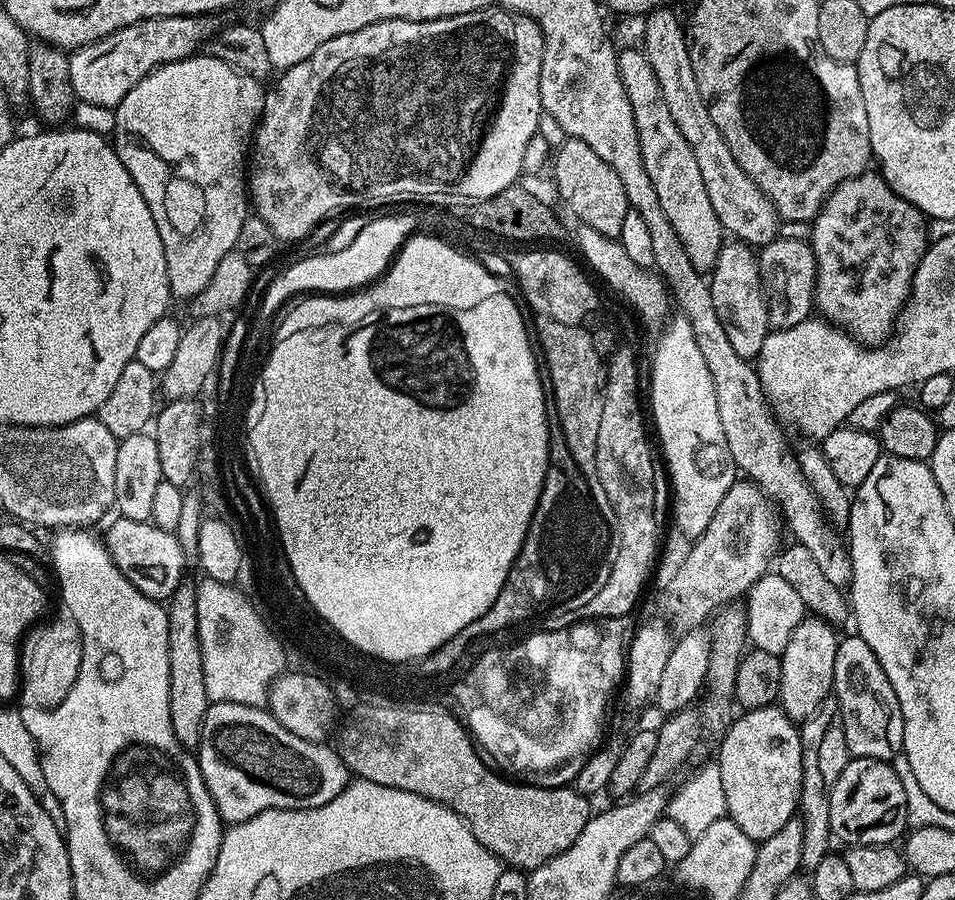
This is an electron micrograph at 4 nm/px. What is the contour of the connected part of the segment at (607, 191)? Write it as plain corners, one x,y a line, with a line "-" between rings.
569,137
557,147
552,168
561,198
581,223
612,239
620,235
623,219
630,211
624,185
616,172
580,139

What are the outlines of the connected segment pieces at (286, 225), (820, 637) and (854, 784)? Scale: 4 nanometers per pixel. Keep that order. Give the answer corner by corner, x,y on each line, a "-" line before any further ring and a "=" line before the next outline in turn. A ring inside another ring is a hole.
489,6
489,7
487,7
487,8
482,8
482,9
478,9
478,10
474,10
474,11
473,11
473,12
472,12
472,13
464,13
464,14
454,14
454,15
453,15
453,16
452,16
452,17
440,17
440,18
438,18
438,19
437,19
437,20
428,20
428,21
412,21
412,20
382,20
382,21
378,21
378,22
376,22
376,23
374,23
374,24
372,24
372,25
370,25
370,26
362,26
362,30
354,30
354,31
353,31
353,32
351,32
351,33
350,33
350,34
338,34
338,38
330,38
330,42
322,42
322,46
318,46
318,50
314,50
314,54
313,54
313,55
312,55
312,56
311,56
311,57
310,57
310,58
302,58
302,62
298,62
298,63
297,63
297,64
295,64
295,65
294,65
294,66
290,66
290,67
289,67
289,68
286,68
286,69
283,69
283,71
281,71
281,72
280,72
280,73
279,73
279,75
277,75
277,76
280,76
280,77
278,77
278,78
277,78
277,80
276,80
276,85
274,85
274,86
273,86
273,88
272,88
272,89
271,89
271,88
270,88
270,87
269,87
269,88
268,88
268,89
267,89
267,91
265,91
265,94
264,94
264,109
263,109
263,110
262,110
262,114
261,114
261,115
260,115
260,122
259,122
259,124
257,124
257,126
256,126
256,130
255,130
255,133
254,133
254,139
253,139
253,142
252,142
252,147
251,147
251,149
250,149
250,159
249,159
249,161
248,161
248,163
247,163
247,165
246,165
246,187
247,187
247,189
248,189
248,195
249,195
249,197
250,197
250,204
251,204
251,207
252,207
252,208
253,208
253,209
254,209
254,212
255,212
255,215
258,215
258,216
260,216
260,217
261,217
261,218
262,218
262,222
266,222
266,226
270,226
270,230
274,230
274,234
275,234
275,235
276,235
276,238
277,238
277,241
280,241
280,242
284,242
284,240
304,240
304,239
305,239
305,240
306,240
306,241
307,241
307,240
308,240
308,239
309,239
309,237
311,237
311,234
312,234
312,231
313,231
313,230
314,230
314,229
315,229
315,228
317,228
317,226
319,226
319,224
322,224
322,223
325,223
325,220
326,220
326,218
328,218
328,215
330,215
330,214
331,214
331,212
344,212
344,211
346,211
346,210
347,210
347,208
376,208
376,207
378,207
378,206
379,206
379,204
396,204
396,203
398,203
398,202
399,202
399,200
423,200
423,201
427,201
427,200
428,200
428,199
429,199
429,195
430,195
430,194
431,194
431,192
440,192
440,193
441,193
441,192
455,192
455,193
464,193
464,195
468,195
468,196
486,196
486,195
494,195
494,194
496,194
496,193
497,193
497,192
499,192
499,191
500,191
500,190
503,190
503,189
505,189
505,188
507,188
507,186
508,186
508,185
509,185
509,183
510,183
510,182
511,182
511,181
513,181
513,180
515,180
515,179
516,179
516,180
520,180
520,179
521,179
521,176
522,176
522,173
523,173
523,155
524,155
524,154
525,154
525,152
526,152
526,150
527,150
527,147
528,147
528,146
530,146
530,140
531,140
531,139
532,139
532,138
534,138
534,137
535,137
535,136
536,136
536,135
538,135
538,133
539,133
539,130
540,130
540,118
541,118
541,115
542,115
542,109
541,109
541,105
540,105
540,94
539,94
539,82
538,82
538,78
539,78
539,76
540,76
540,59
541,59
541,58
542,58
542,57
543,57
543,50
544,50
544,46
543,46
543,35
542,35
542,33
541,33
541,32
540,32
540,30
539,30
539,27
538,27
538,25
537,25
537,24
536,24
536,22
535,22
535,21
533,21
533,20
531,20
531,18
530,18
530,17
528,17
528,16
524,16
524,15
523,15
523,14
522,14
522,13
518,13
518,12
512,12
512,11
508,11
508,9
506,9
506,8
504,8
504,7
499,7
499,6
=
805,615
803,622
794,630
790,643
786,645
782,662
782,690
778,701
779,707
791,720
802,722
822,706
827,696
833,695
834,654
838,643
837,629
816,616
=
861,756
849,759
846,770
838,774
838,782
830,790
830,826
837,841
845,840
843,843
848,846
874,846
892,844
905,835
909,827
906,810
909,789
892,767
886,760

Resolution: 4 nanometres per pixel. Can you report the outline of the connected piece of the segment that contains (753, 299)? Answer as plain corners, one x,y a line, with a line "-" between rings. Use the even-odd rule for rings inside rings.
726,242
720,248
716,265
710,273
710,285
713,294
714,309
718,314
718,321
722,324
736,354
748,361
755,361
762,350
762,342
766,342
770,325
768,323
768,300
764,296
764,287
760,281
760,261
757,253
743,242

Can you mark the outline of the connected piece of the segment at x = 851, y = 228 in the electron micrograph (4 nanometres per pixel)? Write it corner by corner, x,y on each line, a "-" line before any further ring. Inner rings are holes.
869,170
863,172
860,176
842,180
839,186
828,195
824,205
820,207
820,213
810,224
810,228
812,228
810,243
814,254
814,262
816,263
815,311
829,324
834,324
837,328
844,329
853,340
858,340
860,343
869,346
884,343
892,335
900,319
900,313
904,311
904,305
907,304
909,296
912,295
912,279
918,270
918,262
922,262
924,252
928,249
930,235
928,236
928,228
924,223
926,223
924,213
914,206
910,206
910,202
906,202
906,198
898,198
898,194
894,194
894,190
890,190
890,186
881,178
879,171

